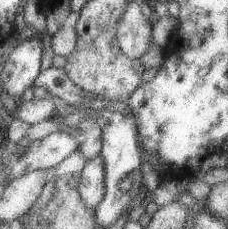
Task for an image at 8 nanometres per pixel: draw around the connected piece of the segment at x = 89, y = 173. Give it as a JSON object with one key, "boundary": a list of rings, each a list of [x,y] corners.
{"boundary":[[[101,158],[86,161],[81,170],[81,177],[77,181],[76,189],[84,208],[93,210],[104,195],[104,168]]]}

